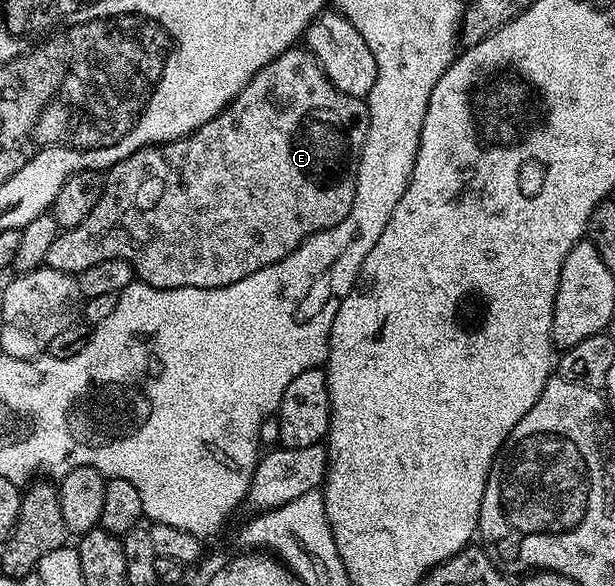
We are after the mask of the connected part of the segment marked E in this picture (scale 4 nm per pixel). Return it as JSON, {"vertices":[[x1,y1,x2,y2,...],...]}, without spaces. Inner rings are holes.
{"vertices":[[305,48,285,50,280,56,276,56,276,60,264,64,264,68,260,68,260,72,256,72,256,76,248,80,245,88,215,118,208,120,208,124,196,128,191,134,174,142,140,148,132,152,132,156,109,167,104,174,106,179,104,192,100,196,100,201,96,203,96,208,92,208,92,212,88,212,88,216,76,228,58,233,56,240,52,240,52,248,48,248,45,265,56,272,79,276,101,261,119,258,131,265,137,281,147,282,149,286,155,286,158,290,220,288,236,280,244,280,244,276,252,276,252,272,260,272,260,268,268,268,268,264,284,260,284,256,291,254,301,242,340,224,340,220,344,220,344,216,352,212,352,200,356,196,358,183,358,161,366,143,369,123,370,117,366,111,365,101,348,96,335,88,320,68,320,64,310,55,309,50]]}

